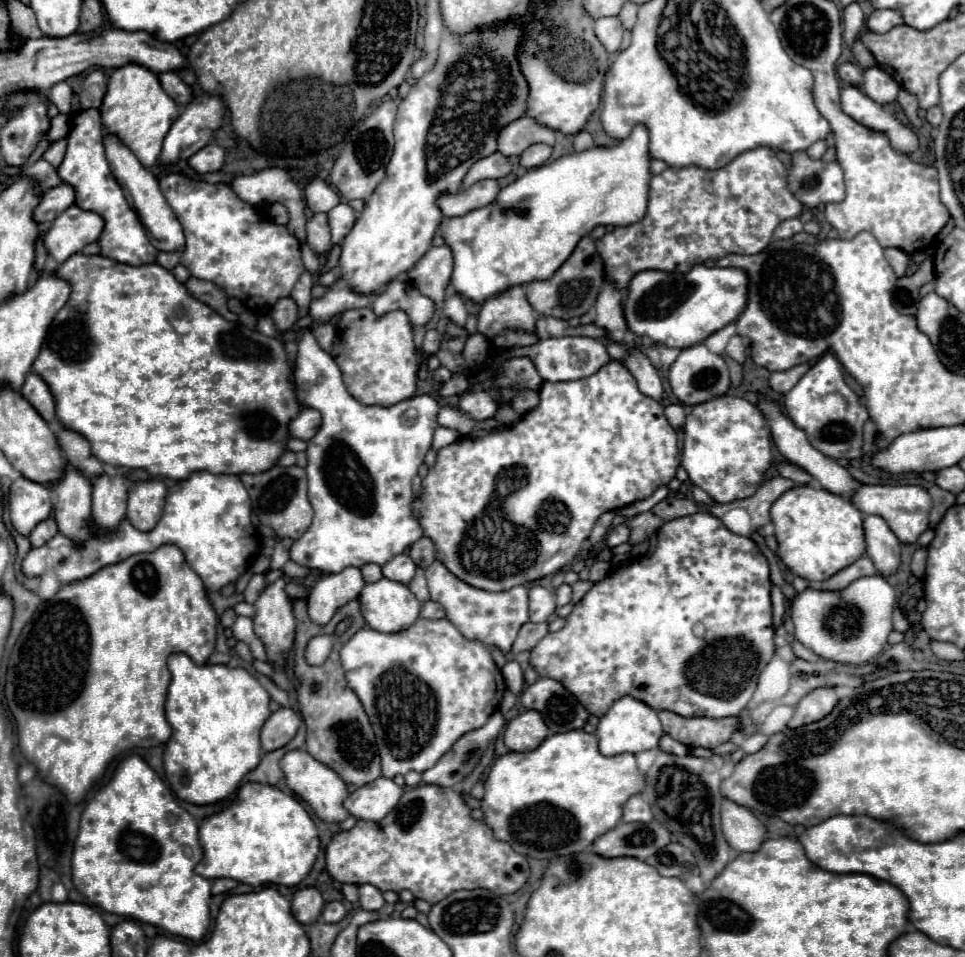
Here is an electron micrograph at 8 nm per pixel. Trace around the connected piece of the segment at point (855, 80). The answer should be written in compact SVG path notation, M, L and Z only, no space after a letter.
M843 63L843 65L839 65L839 77L841 77L841 81L843 81L845 85L855 85L855 87L859 87L859 85L863 83L863 73L861 73L861 69L859 69L857 65L853 65L853 63Z

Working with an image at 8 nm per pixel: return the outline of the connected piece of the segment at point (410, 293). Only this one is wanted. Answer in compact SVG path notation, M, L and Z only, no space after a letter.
M395 279L387 285L383 293L373 297L371 309L377 317L401 309L409 315L411 325L419 327L419 325L425 325L433 317L435 303L429 297L421 295L413 287L413 283L409 283L407 279Z

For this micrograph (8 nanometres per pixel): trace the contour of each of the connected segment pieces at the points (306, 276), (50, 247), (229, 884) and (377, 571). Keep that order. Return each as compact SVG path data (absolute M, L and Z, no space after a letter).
M303 273L303 275L299 277L299 281L295 283L293 291L291 291L291 297L295 299L295 303L297 303L299 309L301 309L301 315L299 315L299 317L303 317L303 315L307 313L307 307L309 307L309 301L311 301L311 287L313 287L311 277L313 277L311 273Z
M71 205L61 215L55 217L53 225L43 237L47 253L63 263L73 253L79 253L85 245L99 239L103 229L103 219L97 213L83 211L77 205Z
M215 879L213 885L211 885L211 893L219 895L219 893L225 893L233 887L237 887L237 881L233 881L233 879Z
M369 563L369 565L361 567L361 573L363 573L363 579L365 579L367 583L373 583L373 581L377 581L377 579L381 579L381 577L383 577L381 567L379 567L379 565L375 565L375 563Z

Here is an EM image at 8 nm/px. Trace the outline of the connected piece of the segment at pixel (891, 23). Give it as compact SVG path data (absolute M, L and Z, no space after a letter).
M873 11L865 25L873 33L887 33L893 27L901 25L901 15L897 15L897 11Z

